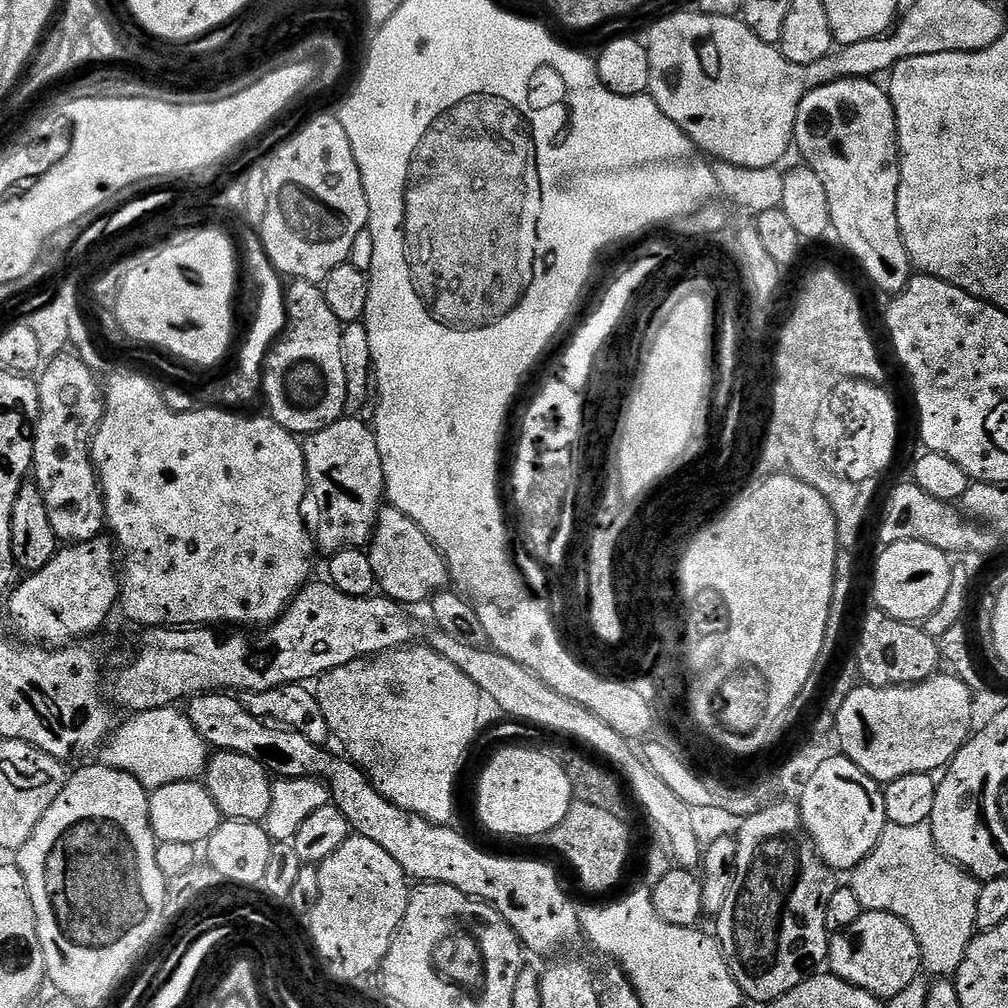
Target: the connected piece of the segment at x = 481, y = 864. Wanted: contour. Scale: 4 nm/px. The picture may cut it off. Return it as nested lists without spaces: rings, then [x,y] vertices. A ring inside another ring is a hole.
[[[209,692],[199,696],[193,696],[187,701],[186,714],[192,720],[192,725],[202,734],[204,741],[213,749],[222,752],[237,752],[246,754],[258,762],[262,762],[268,771],[280,778],[297,780],[303,776],[311,776],[317,780],[323,780],[332,794],[332,803],[346,814],[349,829],[355,835],[370,838],[370,842],[378,842],[398,866],[402,866],[405,876],[416,882],[425,884],[445,884],[454,886],[467,896],[474,896],[477,900],[483,900],[491,904],[502,914],[502,918],[510,925],[520,938],[529,953],[552,952],[563,944],[572,944],[582,936],[582,912],[574,901],[568,897],[566,889],[560,885],[560,876],[548,864],[540,860],[511,860],[508,856],[495,856],[492,852],[483,852],[472,840],[467,840],[460,832],[455,832],[455,827],[446,824],[432,824],[426,818],[416,816],[400,808],[394,802],[390,802],[374,787],[371,780],[365,776],[361,768],[357,768],[351,760],[343,755],[335,756],[327,752],[327,747],[310,742],[300,732],[293,732],[291,728],[277,726],[272,722],[259,720],[254,714],[244,709],[243,703],[235,695]]]

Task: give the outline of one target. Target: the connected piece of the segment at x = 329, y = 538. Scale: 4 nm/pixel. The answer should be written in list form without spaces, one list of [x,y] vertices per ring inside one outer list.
[[[341,418],[322,430],[311,433],[303,441],[306,470],[308,471],[308,491],[311,499],[316,499],[316,508],[320,511],[320,525],[314,528],[316,547],[321,553],[335,554],[344,548],[363,549],[371,541],[376,531],[376,519],[386,504],[384,491],[384,471],[382,454],[378,454],[378,442],[375,431],[364,425],[360,418]]]

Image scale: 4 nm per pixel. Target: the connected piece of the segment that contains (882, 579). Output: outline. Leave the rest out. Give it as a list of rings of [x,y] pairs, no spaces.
[[[903,540],[887,545],[884,553],[876,560],[876,569],[872,572],[872,596],[876,599],[875,607],[879,611],[890,614],[890,618],[907,620],[909,622],[923,622],[934,614],[946,602],[946,594],[950,594],[953,561],[950,562],[949,553],[938,550],[938,546],[930,546],[926,542]]]

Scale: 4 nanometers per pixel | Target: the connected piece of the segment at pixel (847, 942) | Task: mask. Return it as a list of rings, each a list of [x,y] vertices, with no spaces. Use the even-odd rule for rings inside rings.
[[[863,911],[856,922],[835,933],[828,942],[826,961],[831,975],[842,978],[887,1002],[902,994],[921,975],[919,942],[902,917],[890,912]]]

